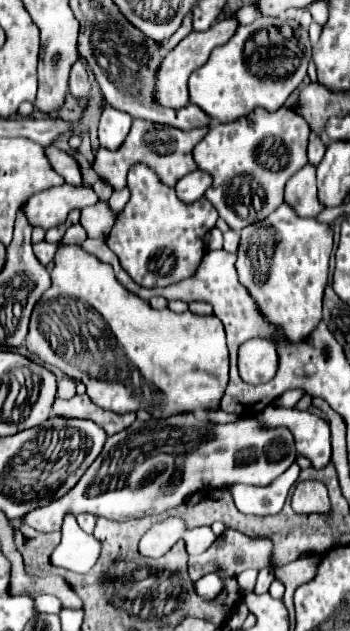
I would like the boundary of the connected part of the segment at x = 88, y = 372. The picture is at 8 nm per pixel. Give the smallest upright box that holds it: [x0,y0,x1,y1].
[26,244,228,418]

